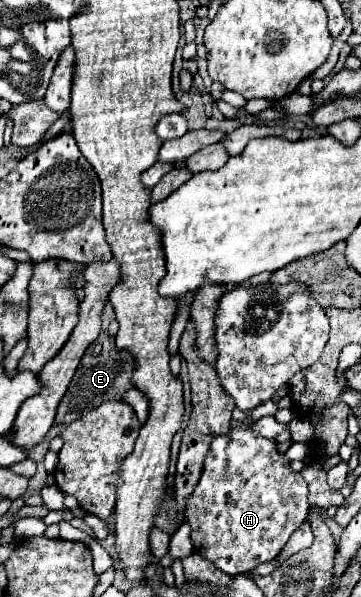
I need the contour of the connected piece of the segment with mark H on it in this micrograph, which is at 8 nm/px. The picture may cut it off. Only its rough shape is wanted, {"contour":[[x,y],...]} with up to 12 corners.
{"contour":[[211,442],[185,510],[227,574],[279,556],[309,508],[277,442]]}

